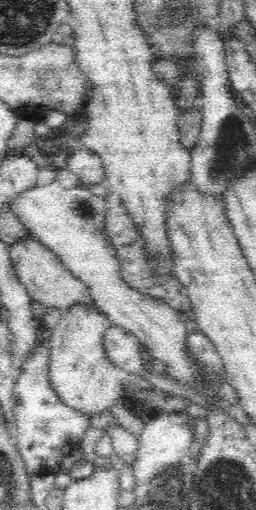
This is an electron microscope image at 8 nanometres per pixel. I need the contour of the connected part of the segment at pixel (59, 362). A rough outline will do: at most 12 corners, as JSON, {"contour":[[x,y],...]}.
{"contour":[[75,305],[47,333],[50,386],[89,424],[125,401],[98,308]]}

